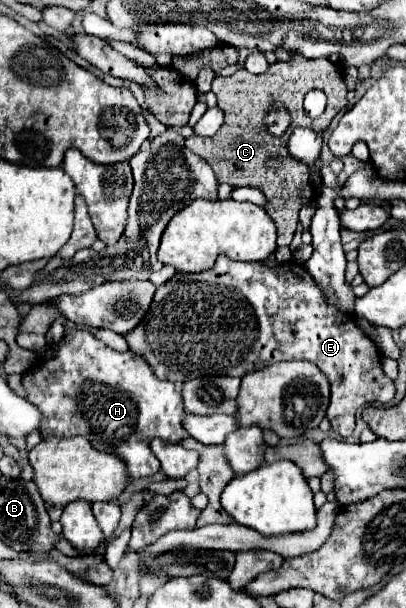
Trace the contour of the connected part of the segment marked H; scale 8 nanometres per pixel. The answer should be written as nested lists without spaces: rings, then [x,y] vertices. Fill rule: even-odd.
[[[69,328],[63,340],[57,344],[57,354],[23,374],[23,388],[27,390],[27,400],[39,404],[43,412],[41,424],[43,438],[83,436],[99,452],[121,456],[121,460],[127,464],[131,480],[147,478],[159,472],[159,460],[153,456],[149,448],[153,438],[181,442],[183,438],[189,436],[181,426],[185,410],[177,386],[173,382],[159,380],[141,356],[133,354],[131,350],[117,352],[103,344],[101,340],[97,340],[95,334],[85,328]]]

